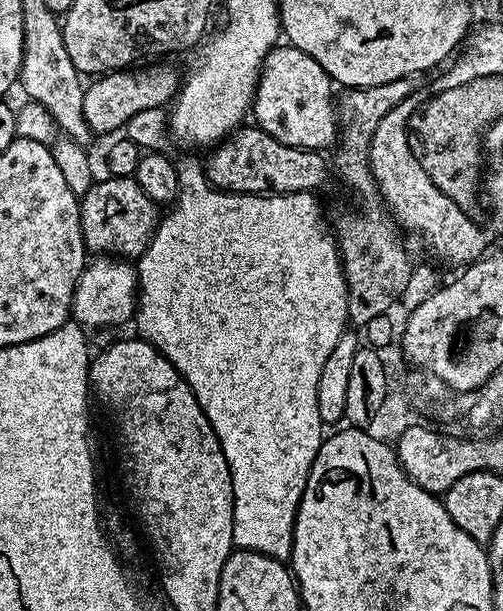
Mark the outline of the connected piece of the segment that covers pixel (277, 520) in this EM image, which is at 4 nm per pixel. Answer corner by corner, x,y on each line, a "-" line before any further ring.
178,158
178,197
174,211
163,217
150,237
145,252
137,259
138,305
136,307
137,337
152,343
162,355
184,376
188,388
196,396
204,416
212,424
220,440
220,448
232,476
234,493
234,523
232,536
239,550
260,552
269,558
289,559
294,539
294,521
298,515
298,505
308,480
308,472
316,460
316,452
324,441
324,423
320,420
320,408
316,408
316,387
320,384
320,372
324,360
332,356
332,348
340,340
348,326
348,288
342,271
342,257
338,255
338,243
331,227
322,219
315,195
311,192
291,194
233,194
227,190
217,190
206,179
206,171
201,161
194,158

